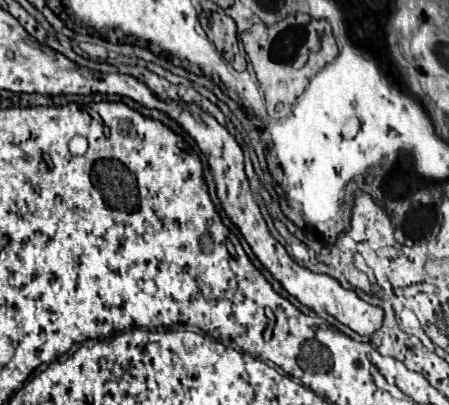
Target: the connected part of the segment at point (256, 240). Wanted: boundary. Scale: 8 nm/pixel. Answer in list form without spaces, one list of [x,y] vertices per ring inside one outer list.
[[[182,103],[182,117],[178,115],[178,119],[180,119],[178,123],[182,123],[182,127],[190,133],[190,137],[198,143],[200,151],[208,157],[208,165],[210,165],[214,181],[216,181],[216,193],[218,193],[218,199],[222,203],[222,209],[226,211],[230,221],[240,229],[240,233],[244,235],[244,239],[252,247],[254,255],[260,259],[260,263],[282,283],[282,287],[290,295],[294,295],[302,305],[310,307],[316,315],[328,313],[328,315],[336,317],[340,323],[348,325],[358,335],[372,335],[374,331],[378,331],[382,327],[382,319],[384,319],[384,311],[380,307],[366,303],[364,299],[358,297],[356,291],[344,289],[334,277],[322,275],[322,273],[312,273],[310,269],[298,265],[286,253],[284,245],[280,245],[272,237],[272,233],[268,231],[266,221],[256,205],[256,199],[250,191],[250,185],[248,185],[248,179],[244,173],[242,149],[236,143],[236,139],[226,131],[226,127],[222,127],[212,115],[204,113],[194,103]]]

